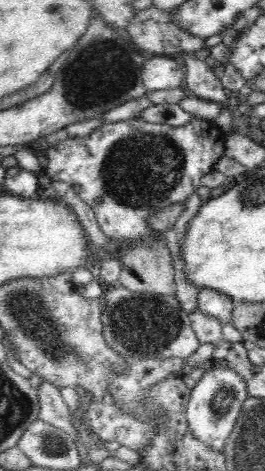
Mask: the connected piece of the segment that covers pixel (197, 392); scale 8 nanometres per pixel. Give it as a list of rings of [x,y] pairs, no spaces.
[[[219,366],[205,371],[195,387],[188,392],[186,420],[192,435],[215,452],[224,450],[225,442],[234,429],[243,401],[248,396],[246,382],[235,370]]]

